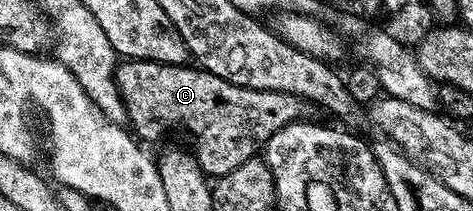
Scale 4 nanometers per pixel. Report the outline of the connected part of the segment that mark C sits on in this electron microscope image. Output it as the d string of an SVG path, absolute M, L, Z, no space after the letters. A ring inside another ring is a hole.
M135 57L117 64L115 81L124 101L125 116L129 124L132 123L133 132L146 143L162 138L178 125L188 125L188 131L194 137L192 149L196 160L203 167L204 173L214 179L227 176L234 168L257 156L270 137L292 121L299 120L306 107L303 98L293 93L244 88L201 69L200 66L164 63L160 60ZM136 101L144 101L144 109L140 109L140 113L136 113Z

